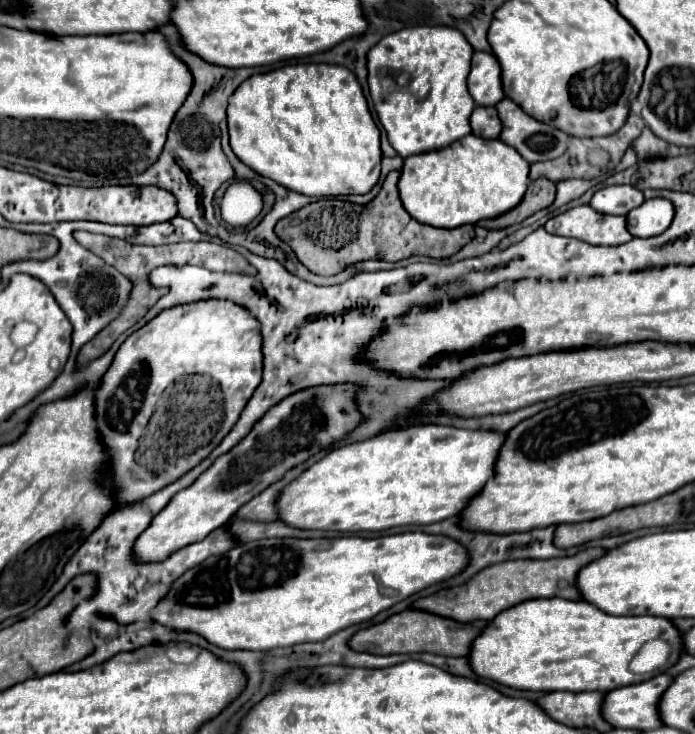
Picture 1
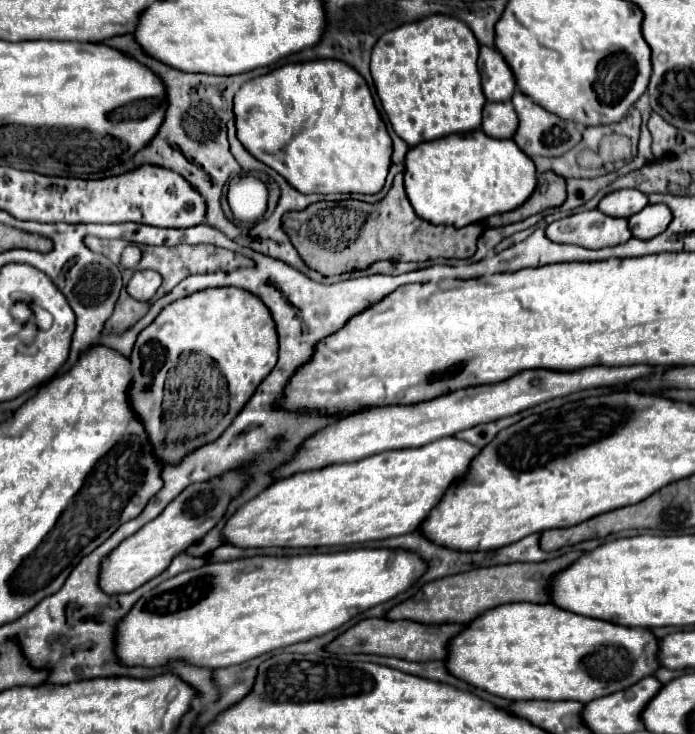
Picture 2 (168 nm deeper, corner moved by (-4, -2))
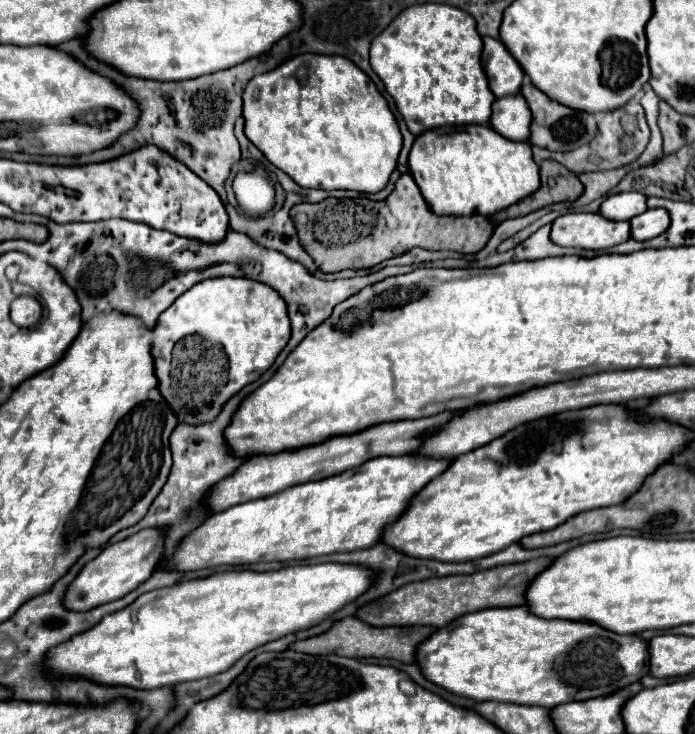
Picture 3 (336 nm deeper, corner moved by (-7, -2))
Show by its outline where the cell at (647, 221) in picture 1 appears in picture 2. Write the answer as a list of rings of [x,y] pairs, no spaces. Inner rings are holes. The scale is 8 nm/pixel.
[[[648,204],[642,212],[628,218],[634,238],[650,240],[662,234],[672,222],[672,212],[666,204]]]

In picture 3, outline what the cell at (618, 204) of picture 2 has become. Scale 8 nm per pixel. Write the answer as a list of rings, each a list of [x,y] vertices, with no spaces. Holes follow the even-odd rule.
[[[621,192],[601,204],[601,216],[609,220],[631,220],[647,210],[647,196],[639,192]]]

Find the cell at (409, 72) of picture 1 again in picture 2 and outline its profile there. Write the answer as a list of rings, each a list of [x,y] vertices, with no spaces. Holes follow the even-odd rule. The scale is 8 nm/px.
[[[432,14],[380,36],[372,48],[372,78],[396,134],[416,146],[452,132],[476,130],[486,104],[478,72],[478,40],[458,18]]]

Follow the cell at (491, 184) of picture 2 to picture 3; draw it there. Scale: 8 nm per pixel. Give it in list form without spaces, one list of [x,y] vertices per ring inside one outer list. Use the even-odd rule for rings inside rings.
[[[447,126],[419,134],[409,152],[409,172],[419,186],[427,206],[439,216],[493,216],[499,210],[517,204],[539,188],[539,166],[531,158],[527,142],[513,142],[499,136],[491,126]]]

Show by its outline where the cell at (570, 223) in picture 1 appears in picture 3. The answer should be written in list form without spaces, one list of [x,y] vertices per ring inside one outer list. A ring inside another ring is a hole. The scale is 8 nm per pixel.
[[[573,212],[559,216],[551,228],[551,240],[559,246],[603,250],[631,238],[629,222],[613,222],[601,214]]]

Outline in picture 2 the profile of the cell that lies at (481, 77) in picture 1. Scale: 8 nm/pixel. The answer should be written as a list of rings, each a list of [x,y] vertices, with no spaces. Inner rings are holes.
[[[480,46],[478,68],[482,74],[482,90],[488,102],[506,102],[516,90],[514,72],[504,56],[490,46]]]

